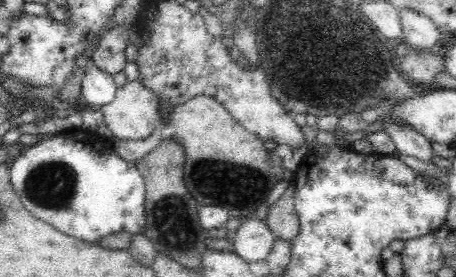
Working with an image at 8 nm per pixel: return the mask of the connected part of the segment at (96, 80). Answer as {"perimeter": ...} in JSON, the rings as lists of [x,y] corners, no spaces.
{"perimeter":[[[98,42],[91,44],[87,48],[87,52],[83,54],[88,58],[88,62],[82,80],[82,102],[94,104],[95,106],[105,106],[115,98],[118,86],[112,76],[109,76],[107,72],[101,72],[91,62],[90,55],[97,44]]]}

